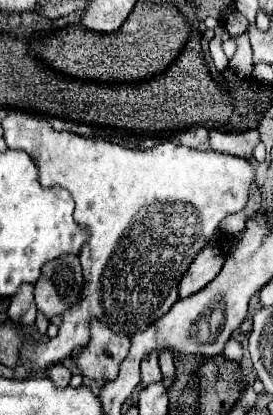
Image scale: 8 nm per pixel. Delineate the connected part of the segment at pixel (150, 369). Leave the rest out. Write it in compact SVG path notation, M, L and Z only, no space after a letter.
M153 351L153 353L149 353L149 355L143 357L143 363L141 363L141 385L143 387L147 387L149 383L155 383L155 381L163 379L157 357L159 357L157 351Z

